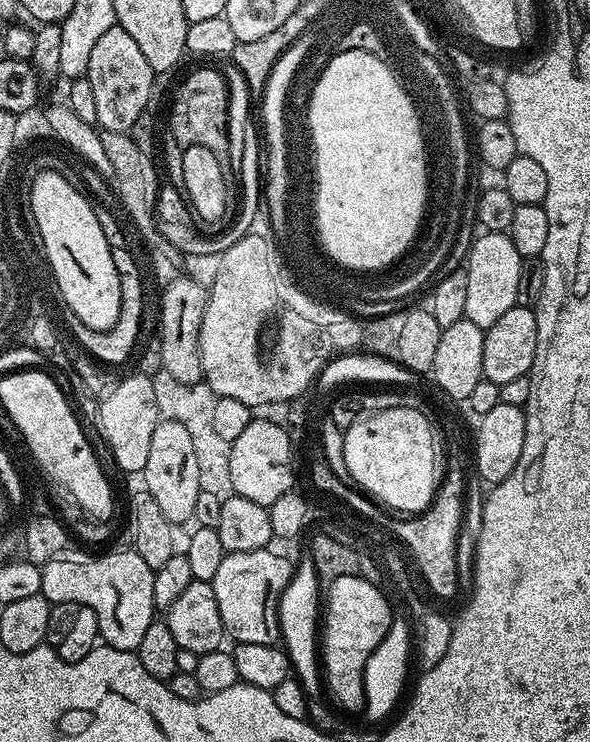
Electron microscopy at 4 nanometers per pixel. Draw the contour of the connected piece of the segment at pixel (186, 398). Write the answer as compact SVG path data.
M157 371L152 376L154 398L158 402L161 413L178 414L178 419L190 430L190 438L194 442L194 455L198 457L198 482L200 490L206 494L218 494L220 500L234 495L234 482L230 482L230 450L231 443L221 438L218 430L214 430L214 402L217 395L210 385L203 382L198 384L183 384L178 378L170 378L166 371Z

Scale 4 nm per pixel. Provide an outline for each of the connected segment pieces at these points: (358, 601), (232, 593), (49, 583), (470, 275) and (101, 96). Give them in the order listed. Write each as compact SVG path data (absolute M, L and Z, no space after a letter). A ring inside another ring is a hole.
M337 580L326 588L326 607L322 612L322 680L326 692L348 712L364 711L364 675L372 644L385 637L394 621L393 605L380 600L360 580Z
M273 550L263 552L230 552L222 558L218 574L211 580L214 598L218 598L218 614L222 614L224 631L236 644L262 642L276 644L281 639L279 600L291 580L293 561Z
M73 550L55 556L46 561L40 569L42 586L40 595L48 599L49 604L74 602L82 608L89 608L98 614L98 630L101 641L107 647L117 648L123 652L136 650L139 642L145 637L146 628L150 626L158 609L154 602L154 569L146 566L135 550L128 552L108 552L105 556L91 556L88 552Z
M481 231L472 244L466 261L466 310L464 319L474 326L487 330L506 314L506 310L517 307L518 270L522 270L522 258L507 232Z
M118 26L110 28L98 39L98 48L94 48L94 56L90 56L86 79L94 90L98 109L96 124L106 132L131 133L139 115L150 108L148 99L152 96L154 79L150 62L146 62L138 42Z

